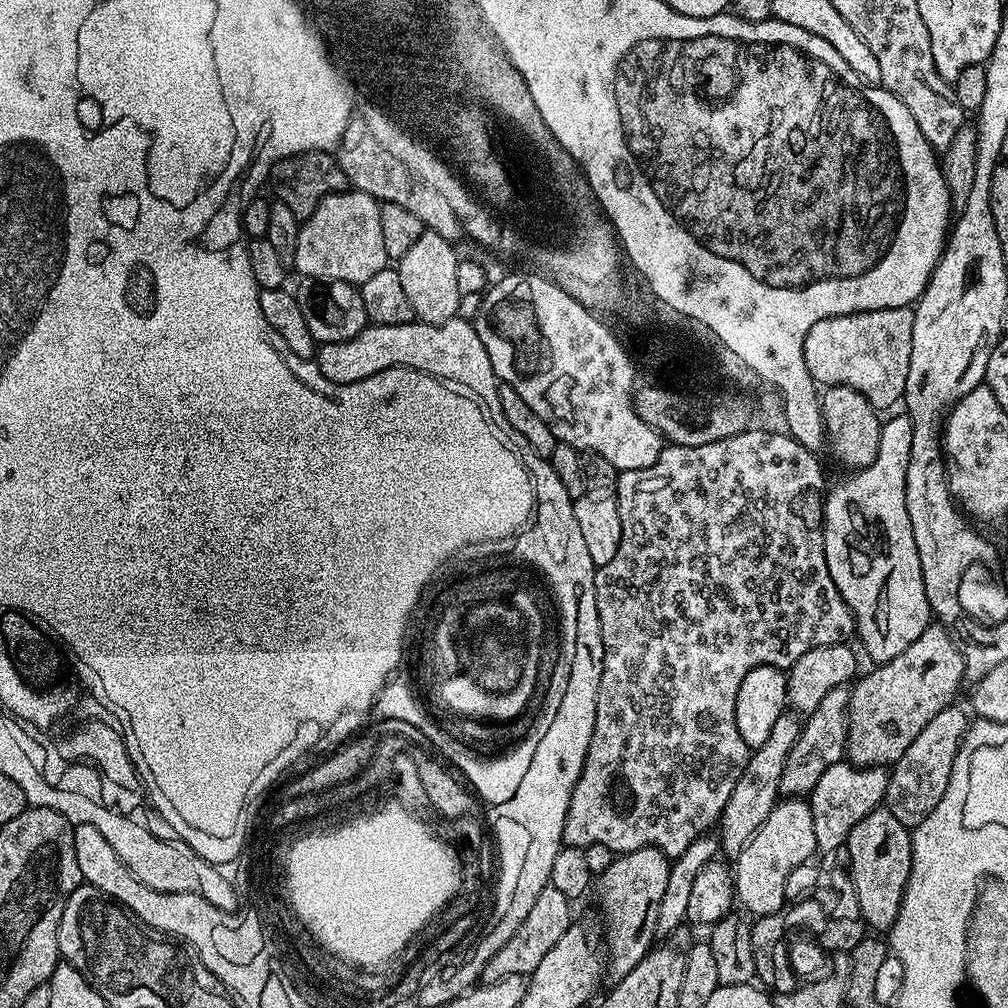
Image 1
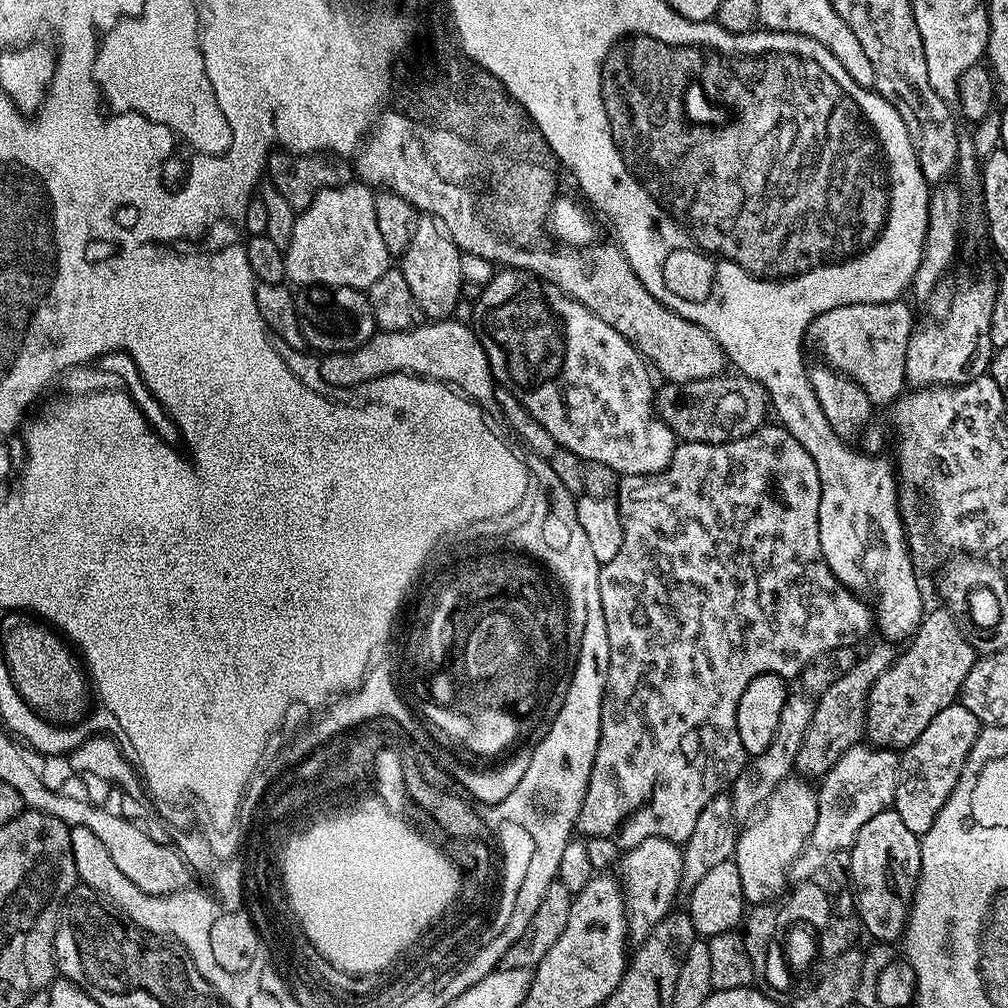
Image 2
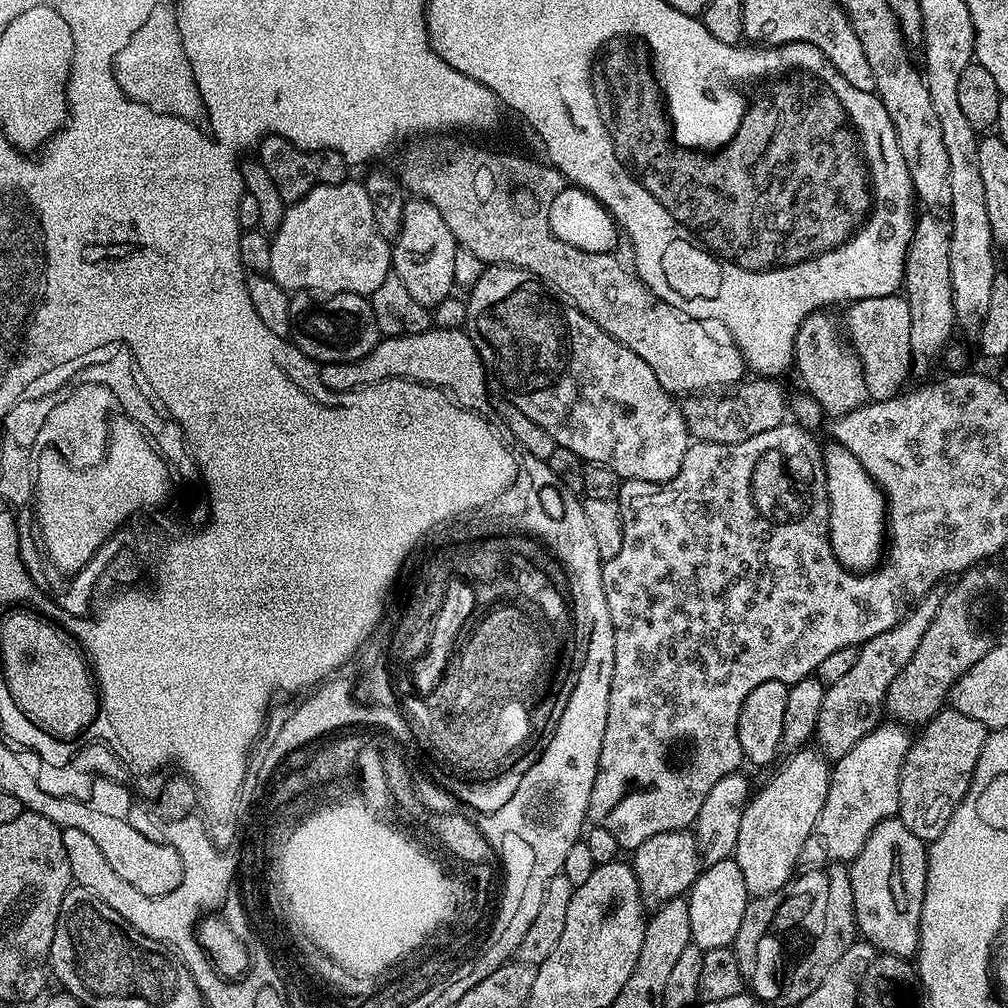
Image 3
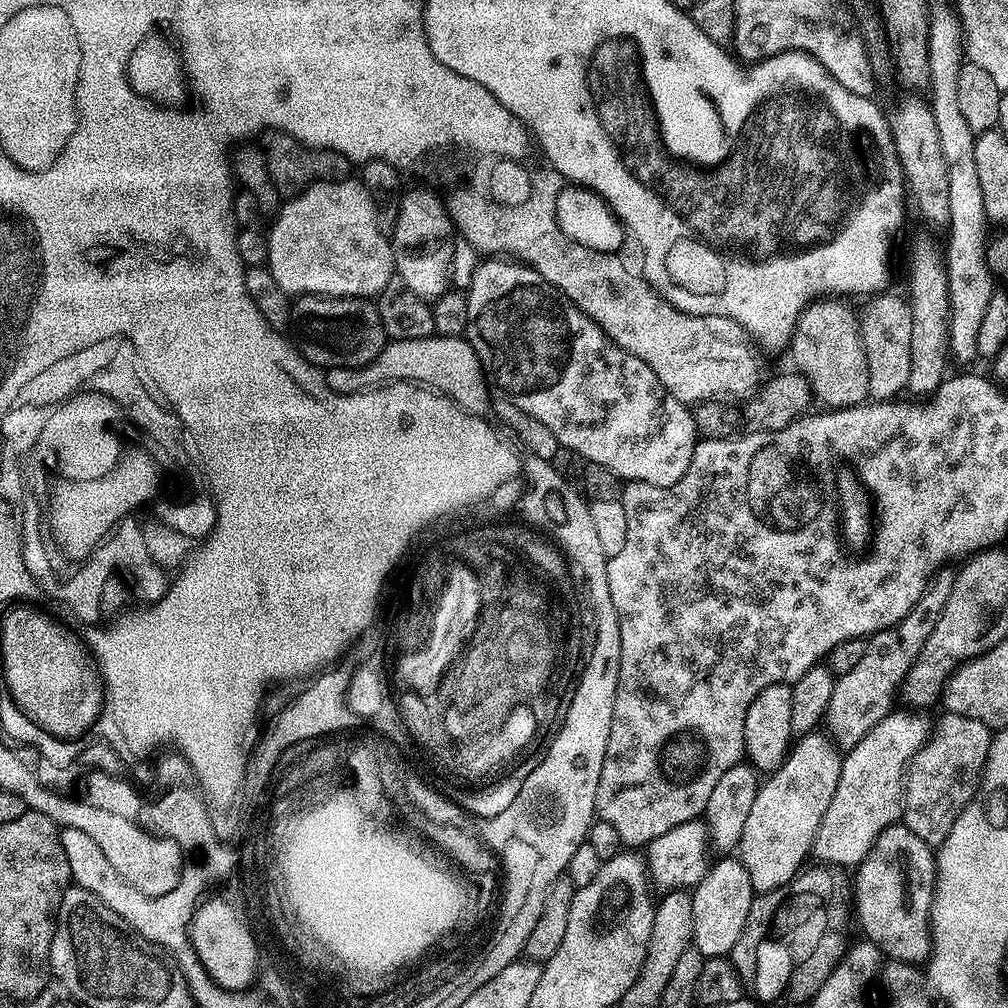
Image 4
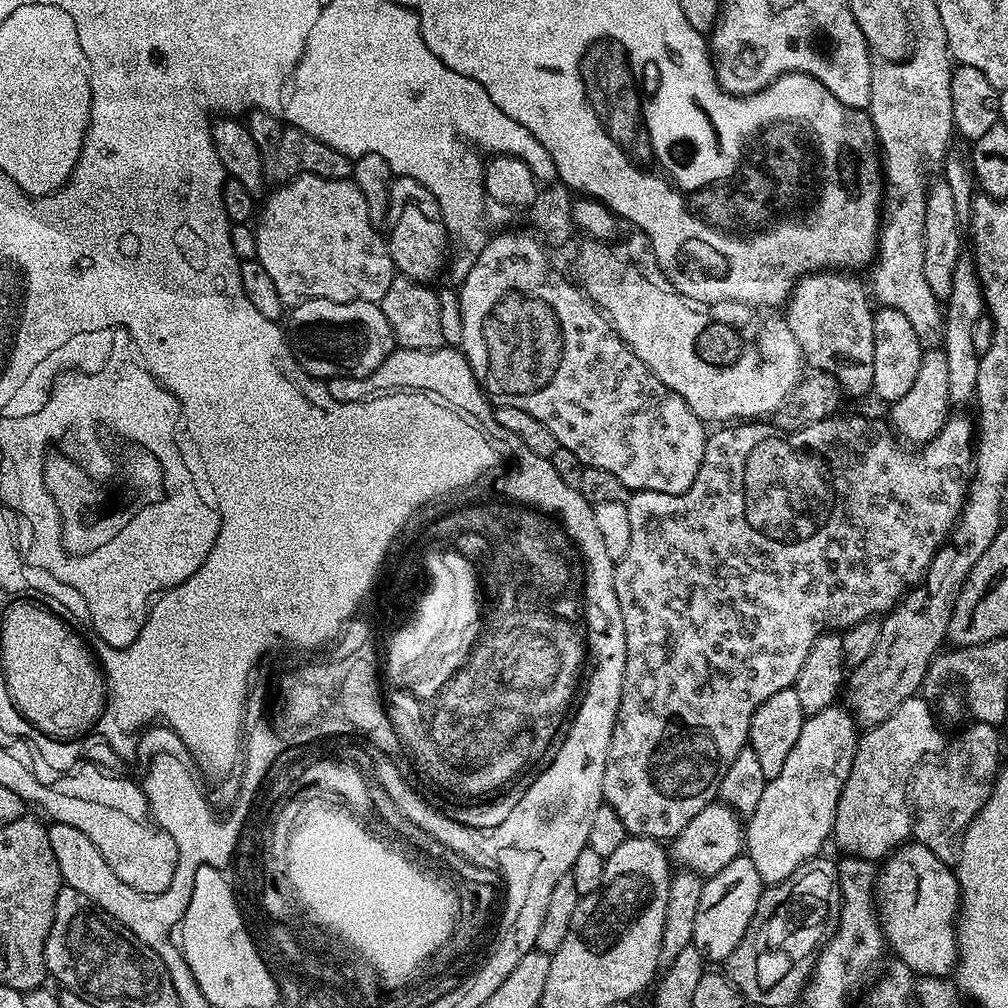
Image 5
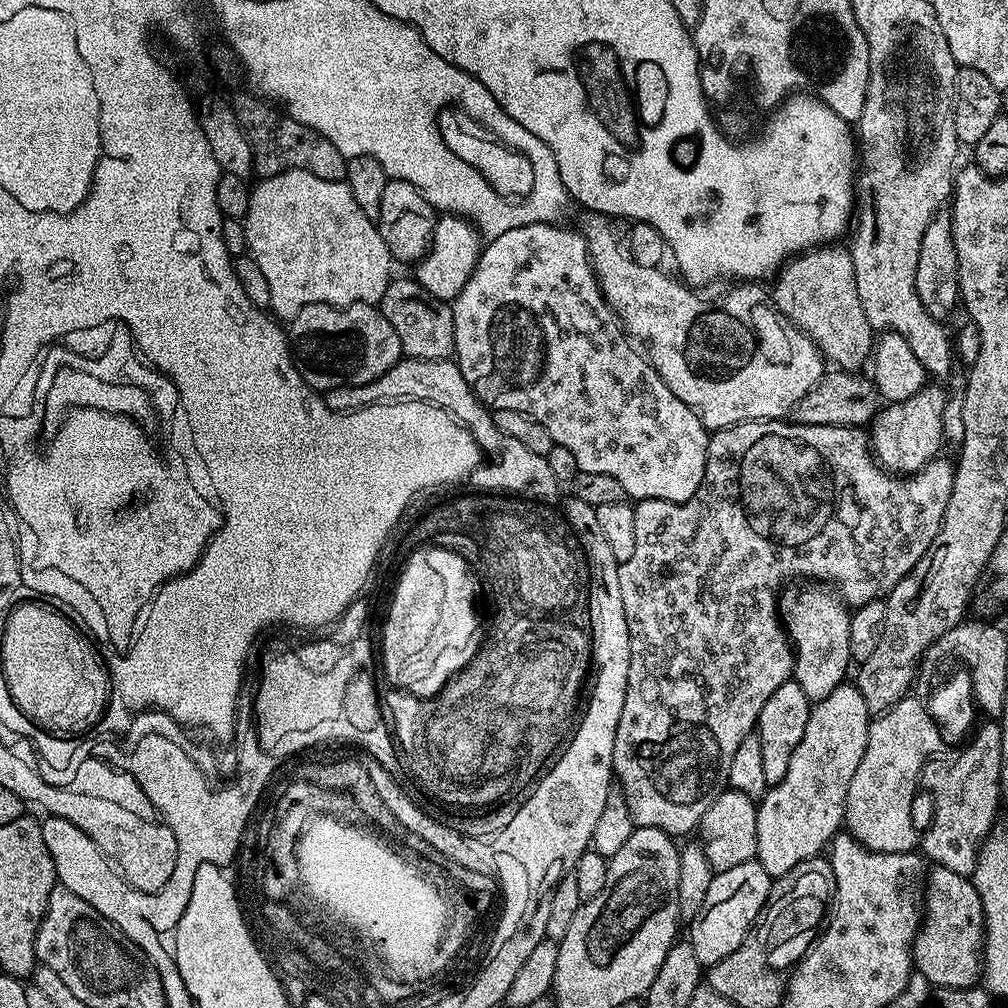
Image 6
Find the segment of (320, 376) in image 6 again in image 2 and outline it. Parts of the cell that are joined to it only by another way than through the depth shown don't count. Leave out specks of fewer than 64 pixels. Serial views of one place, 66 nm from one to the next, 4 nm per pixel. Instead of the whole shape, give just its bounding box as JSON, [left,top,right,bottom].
[295,286,378,353]

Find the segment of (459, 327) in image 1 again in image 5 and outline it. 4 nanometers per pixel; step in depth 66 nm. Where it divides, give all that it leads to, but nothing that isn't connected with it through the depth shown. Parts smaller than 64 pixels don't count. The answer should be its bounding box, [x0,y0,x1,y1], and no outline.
[327,346,520,449]

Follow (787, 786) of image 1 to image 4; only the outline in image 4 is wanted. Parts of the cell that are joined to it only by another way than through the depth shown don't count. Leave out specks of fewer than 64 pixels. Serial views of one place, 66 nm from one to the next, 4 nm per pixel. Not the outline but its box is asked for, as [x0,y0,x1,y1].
[826,566,956,749]

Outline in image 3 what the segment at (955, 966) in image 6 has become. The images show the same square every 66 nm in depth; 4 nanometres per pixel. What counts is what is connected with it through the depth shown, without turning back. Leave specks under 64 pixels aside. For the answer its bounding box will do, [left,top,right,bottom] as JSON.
[848,818,928,958]

